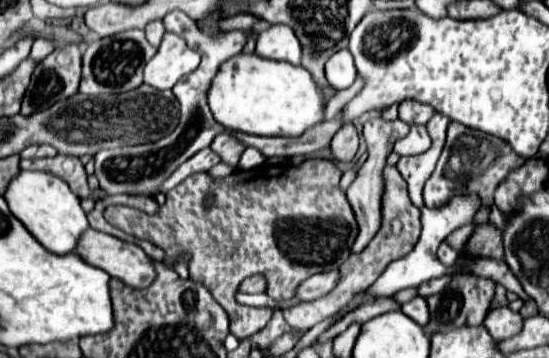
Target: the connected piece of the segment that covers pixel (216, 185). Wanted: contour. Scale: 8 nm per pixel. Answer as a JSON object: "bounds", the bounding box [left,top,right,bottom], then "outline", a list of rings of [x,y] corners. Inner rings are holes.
{"bounds":[105,159,357,339],"outline":[[[307,159],[301,167],[293,169],[289,165],[265,163],[251,171],[233,171],[231,175],[221,179],[215,179],[209,173],[195,173],[167,193],[167,201],[159,207],[157,213],[149,215],[141,209],[117,205],[105,209],[105,219],[129,235],[147,241],[151,239],[151,243],[155,243],[165,251],[163,263],[171,269],[175,267],[177,259],[183,253],[189,253],[191,279],[207,285],[215,301],[227,311],[231,319],[231,333],[237,339],[247,339],[259,333],[269,323],[273,309],[249,307],[237,303],[235,295],[239,293],[239,285],[243,279],[251,275],[263,275],[267,281],[265,293],[275,301],[285,301],[293,297],[293,289],[297,289],[301,281],[319,271],[337,269],[349,257],[353,237],[357,235],[357,223],[353,211],[349,209],[345,193],[339,189],[339,179],[341,179],[339,167],[329,159]],[[207,199],[213,199],[211,205],[205,203]]]}

